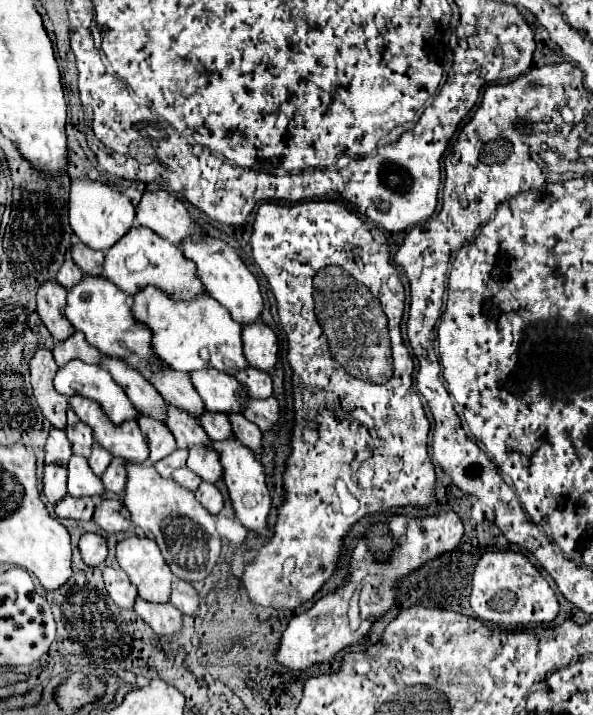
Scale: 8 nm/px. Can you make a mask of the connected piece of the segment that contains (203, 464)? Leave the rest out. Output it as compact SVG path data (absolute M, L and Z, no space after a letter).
M192 446L190 458L188 458L188 468L198 474L204 482L220 482L224 478L224 468L220 466L218 454L204 450L200 446Z

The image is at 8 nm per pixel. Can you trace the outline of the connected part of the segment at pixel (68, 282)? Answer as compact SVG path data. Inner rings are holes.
M68 258L68 260L62 264L56 280L60 282L60 286L64 286L64 290L70 290L72 286L76 286L76 282L82 280L82 272L80 272L80 268Z

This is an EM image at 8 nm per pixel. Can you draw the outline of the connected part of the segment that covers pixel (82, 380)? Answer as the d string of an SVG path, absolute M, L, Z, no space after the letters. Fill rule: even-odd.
M72 360L72 362L68 362L68 366L64 366L64 368L58 370L58 374L56 374L56 378L54 378L54 388L56 388L60 394L68 396L68 398L72 398L72 396L84 396L84 398L88 398L88 400L98 402L100 408L106 412L106 416L108 416L116 426L120 426L120 424L122 424L124 420L128 420L128 418L132 418L132 420L138 418L138 412L136 412L136 408L132 406L130 398L128 398L128 396L124 394L124 390L114 382L114 378L108 374L108 370L104 370L102 366L92 366L92 364L80 362L80 360Z

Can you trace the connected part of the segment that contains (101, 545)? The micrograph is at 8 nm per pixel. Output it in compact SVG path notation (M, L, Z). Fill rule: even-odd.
M94 532L82 534L82 538L78 542L78 548L80 548L82 560L88 566L102 566L104 560L106 560L106 556L108 556L106 540L100 534L94 534Z

